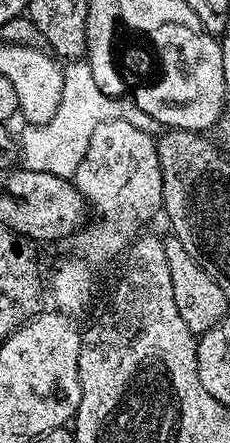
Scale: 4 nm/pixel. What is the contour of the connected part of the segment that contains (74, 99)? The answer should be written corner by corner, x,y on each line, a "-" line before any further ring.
86,60
66,62
63,71
63,92
55,115
46,124
26,124
21,137
19,135
19,151
24,168
72,178
87,153
91,135
99,123
119,118
140,129
155,131
160,128
155,119
139,109
134,98
111,97
100,92

